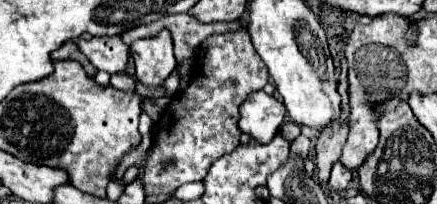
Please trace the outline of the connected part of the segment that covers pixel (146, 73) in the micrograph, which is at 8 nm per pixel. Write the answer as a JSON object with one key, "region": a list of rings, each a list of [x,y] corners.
{"region":[[[161,31],[157,37],[139,39],[131,45],[135,59],[135,77],[147,87],[159,87],[177,67],[173,57],[173,43],[169,31]]]}

